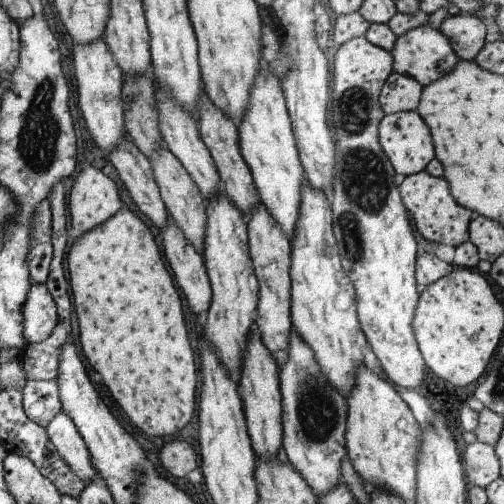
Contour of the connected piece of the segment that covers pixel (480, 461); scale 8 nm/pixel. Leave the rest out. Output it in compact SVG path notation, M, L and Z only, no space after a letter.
M482 442L468 444L461 460L467 483L482 489L501 477L495 448Z

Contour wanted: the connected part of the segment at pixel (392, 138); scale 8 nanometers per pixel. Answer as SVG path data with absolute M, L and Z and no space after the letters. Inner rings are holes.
M417 111L384 115L379 124L379 143L395 172L405 177L424 171L435 157L430 129Z

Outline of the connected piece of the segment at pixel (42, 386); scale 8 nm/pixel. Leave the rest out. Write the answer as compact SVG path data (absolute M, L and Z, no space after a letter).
M28 380L22 388L21 404L28 418L42 423L52 420L62 410L57 382Z

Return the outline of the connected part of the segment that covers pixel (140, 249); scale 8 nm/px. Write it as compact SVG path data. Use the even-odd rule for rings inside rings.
M122 207L108 221L78 237L66 260L80 328L80 348L90 366L100 374L104 386L140 430L148 436L174 436L194 416L198 368L188 342L180 296L162 262L154 234L130 208Z

